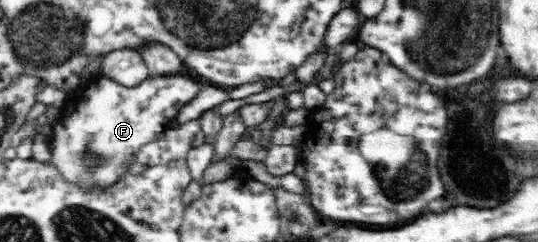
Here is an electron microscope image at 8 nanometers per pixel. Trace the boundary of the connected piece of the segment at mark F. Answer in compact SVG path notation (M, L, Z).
M192 74L149 75L136 87L126 87L108 76L94 76L68 93L65 105L58 110L58 119L54 117L49 135L52 159L48 162L66 181L84 189L112 186L142 146L175 126L178 111L196 99L203 86Z

